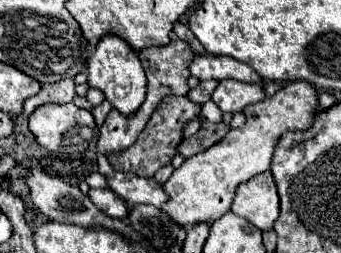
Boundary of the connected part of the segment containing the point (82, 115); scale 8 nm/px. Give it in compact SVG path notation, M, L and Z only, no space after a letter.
M43 104L29 116L29 130L35 134L37 142L51 152L77 154L93 150L99 138L99 128L89 110L77 108L75 104Z

